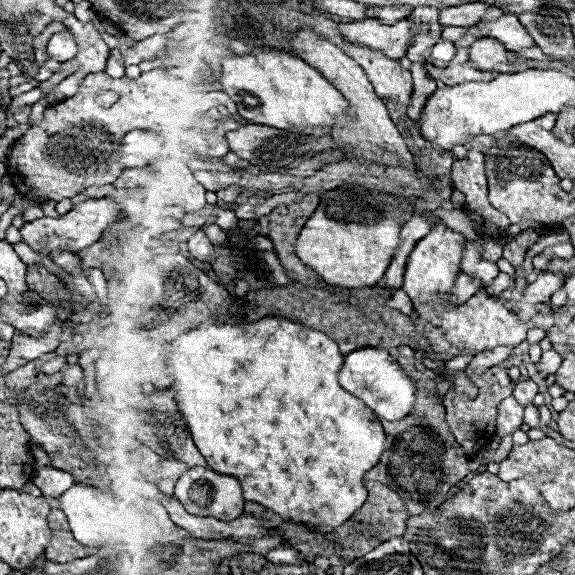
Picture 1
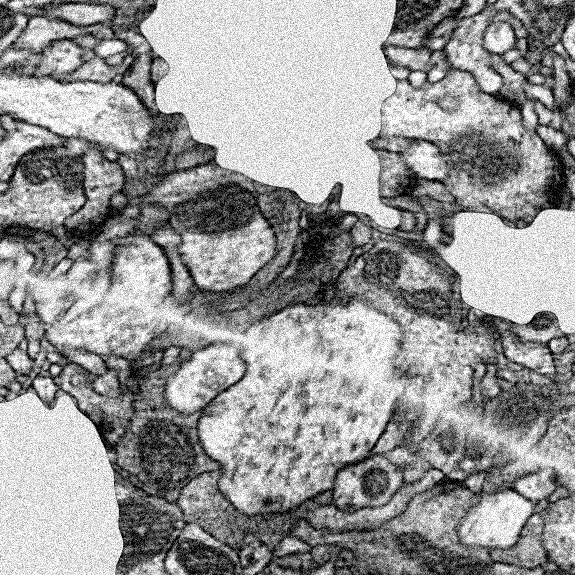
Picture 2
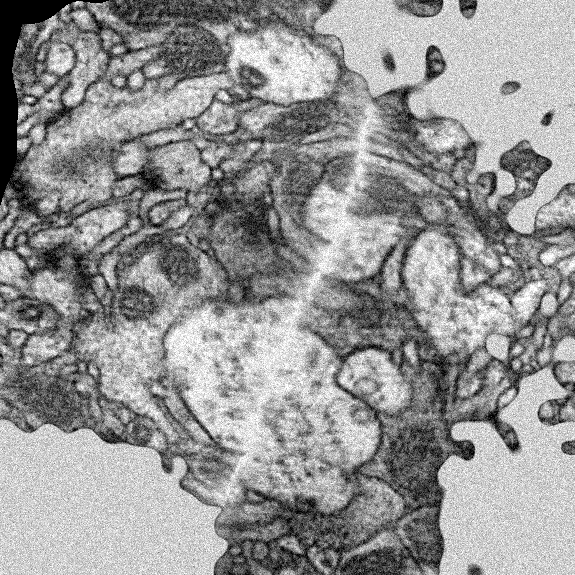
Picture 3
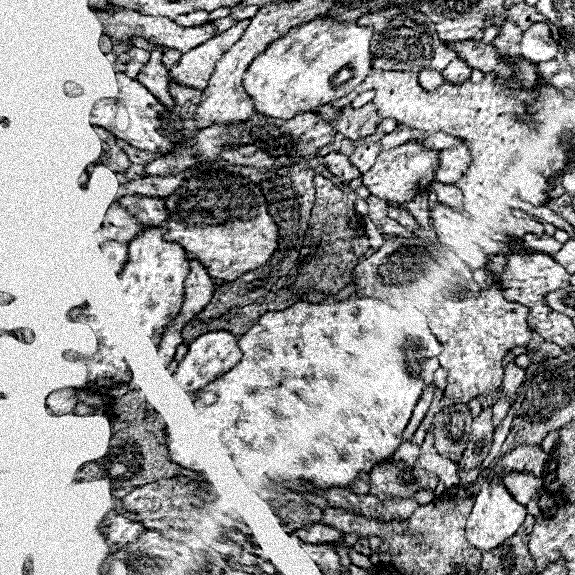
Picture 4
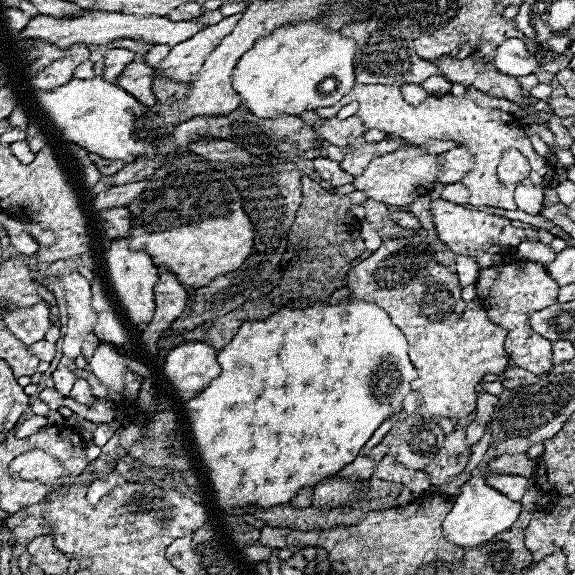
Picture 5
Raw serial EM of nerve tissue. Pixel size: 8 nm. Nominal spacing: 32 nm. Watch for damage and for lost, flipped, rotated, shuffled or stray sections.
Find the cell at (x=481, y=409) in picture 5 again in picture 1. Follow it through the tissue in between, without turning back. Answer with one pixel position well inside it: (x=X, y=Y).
(x=71, y=375)

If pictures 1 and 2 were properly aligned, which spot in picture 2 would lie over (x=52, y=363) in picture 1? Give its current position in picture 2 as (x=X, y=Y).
(x=511, y=372)

